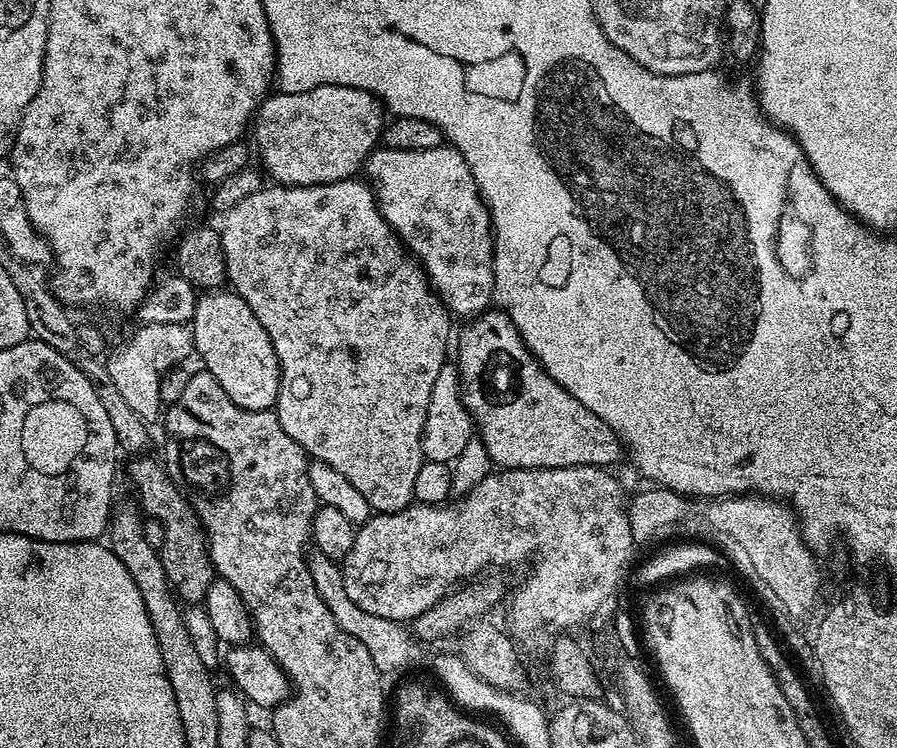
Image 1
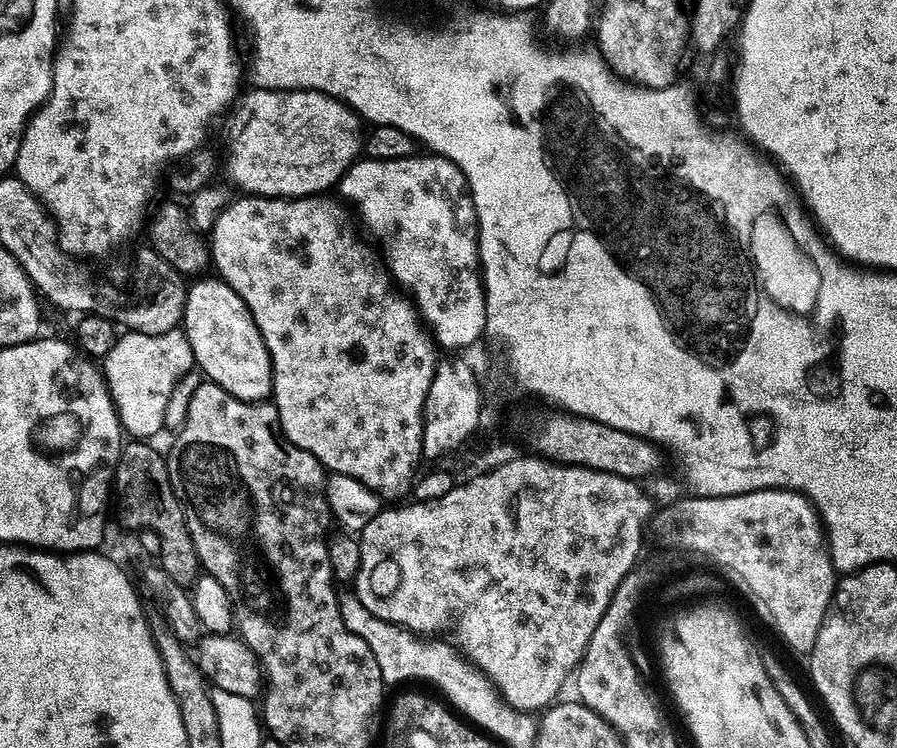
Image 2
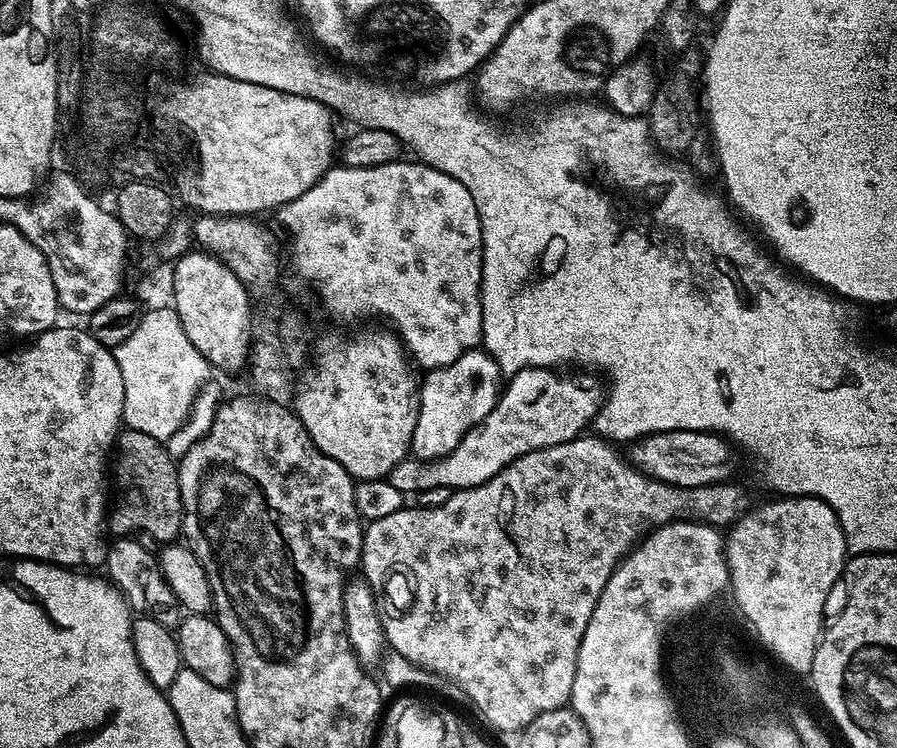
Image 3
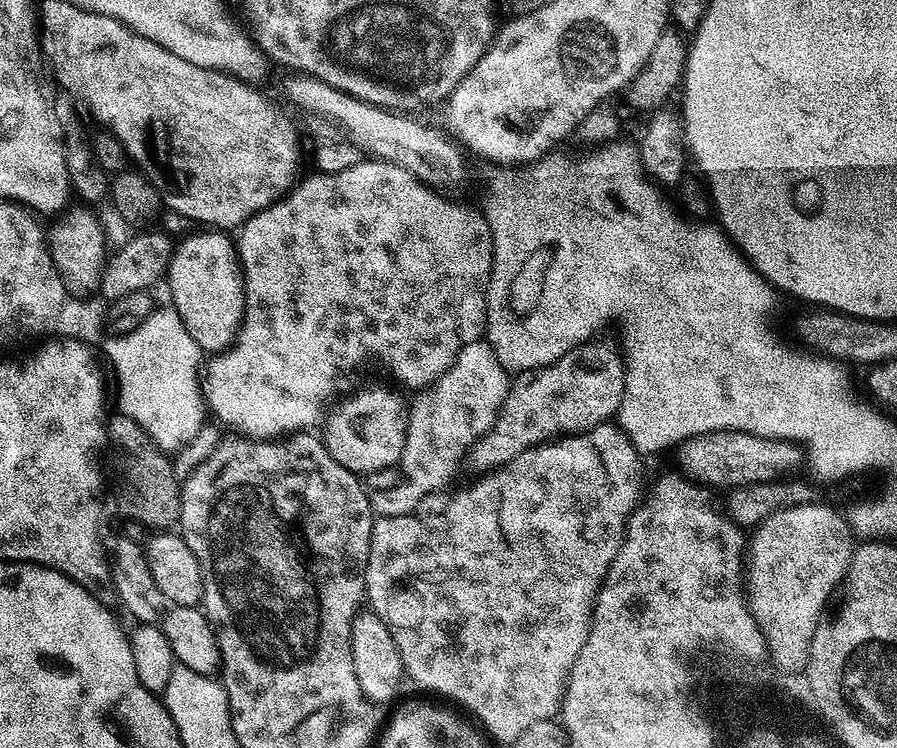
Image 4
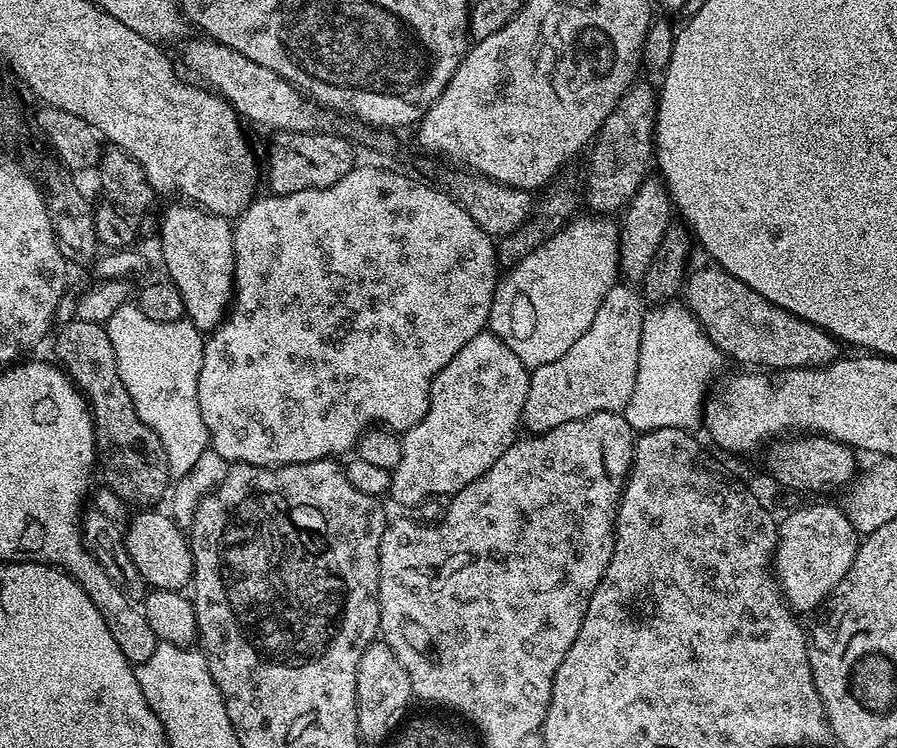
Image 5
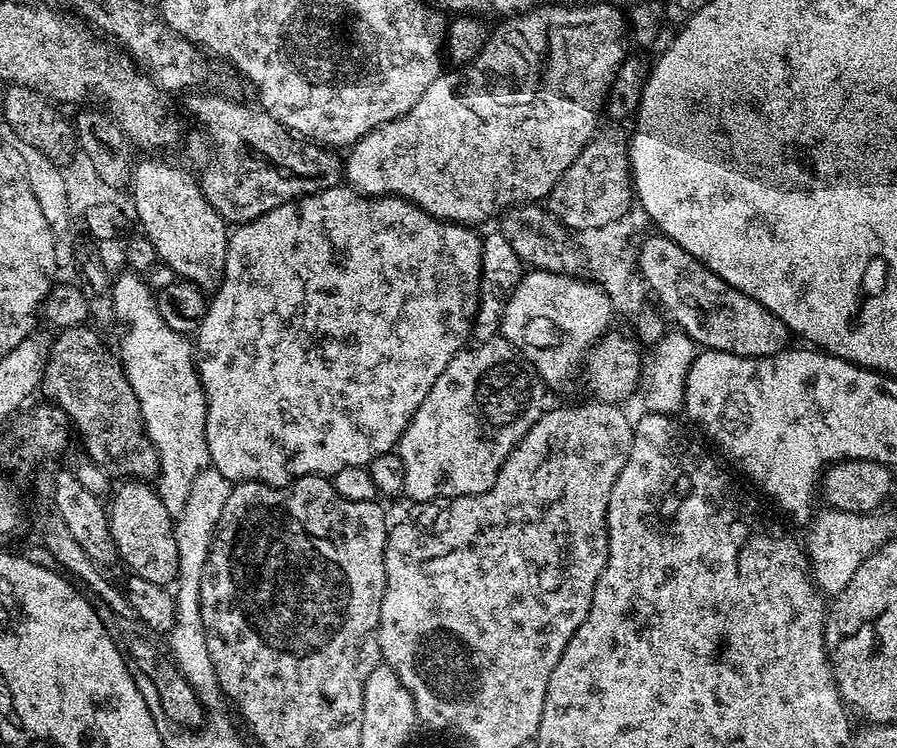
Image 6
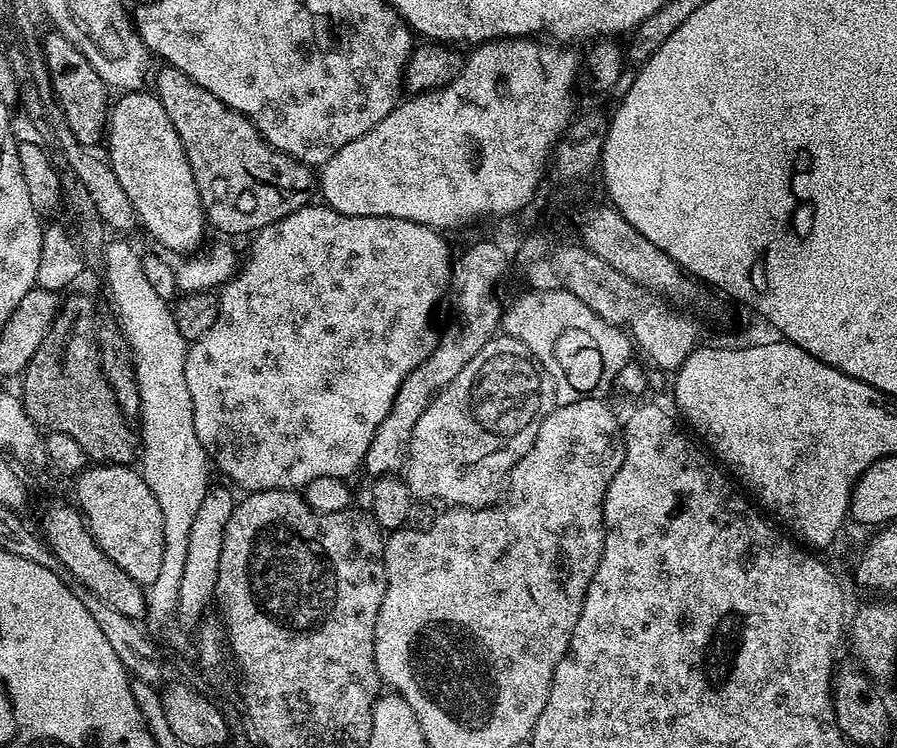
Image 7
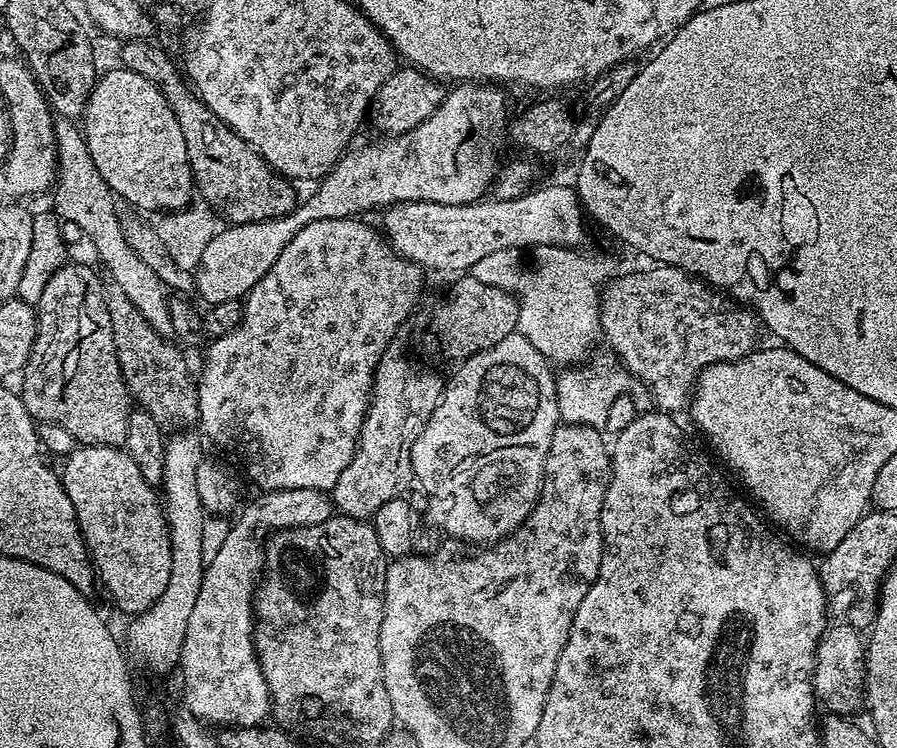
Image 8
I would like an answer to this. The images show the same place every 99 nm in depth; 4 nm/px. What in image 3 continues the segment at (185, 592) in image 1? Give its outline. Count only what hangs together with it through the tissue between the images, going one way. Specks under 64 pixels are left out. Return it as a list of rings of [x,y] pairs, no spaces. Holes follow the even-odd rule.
[[[124,430],[114,445],[114,468],[120,496],[128,513],[120,520],[121,533],[152,536],[159,542],[172,542],[181,535],[184,507],[180,497],[180,473],[177,461],[161,441],[150,434]]]

